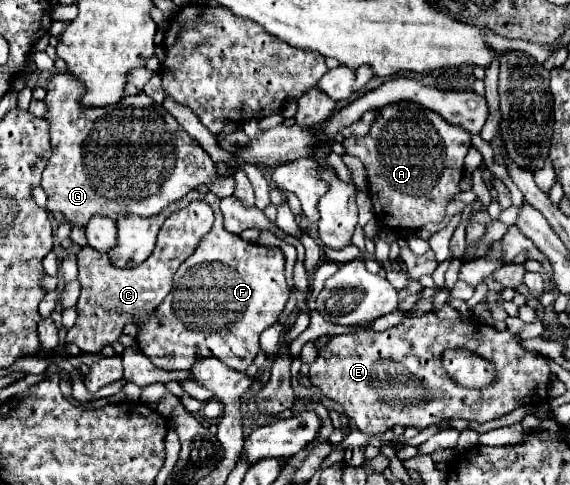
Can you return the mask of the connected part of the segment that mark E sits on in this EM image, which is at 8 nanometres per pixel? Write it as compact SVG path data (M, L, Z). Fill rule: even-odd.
M428 311L422 317L408 319L384 333L364 331L356 335L330 337L328 345L318 351L318 359L310 365L310 381L316 387L320 387L328 399L344 407L346 415L350 417L350 421L358 431L372 437L396 425L424 429L428 425L436 425L446 419L466 419L466 421L486 423L514 411L518 405L544 403L548 399L548 377L552 371L550 363L552 363L550 357L522 347L522 339L510 331L498 331L492 325L486 325L476 319L442 321L434 311ZM458 347L472 349L474 353L490 359L496 365L500 379L490 389L484 391L472 391L454 385L454 381L446 375L440 363L440 355L444 353L444 349L458 349Z

